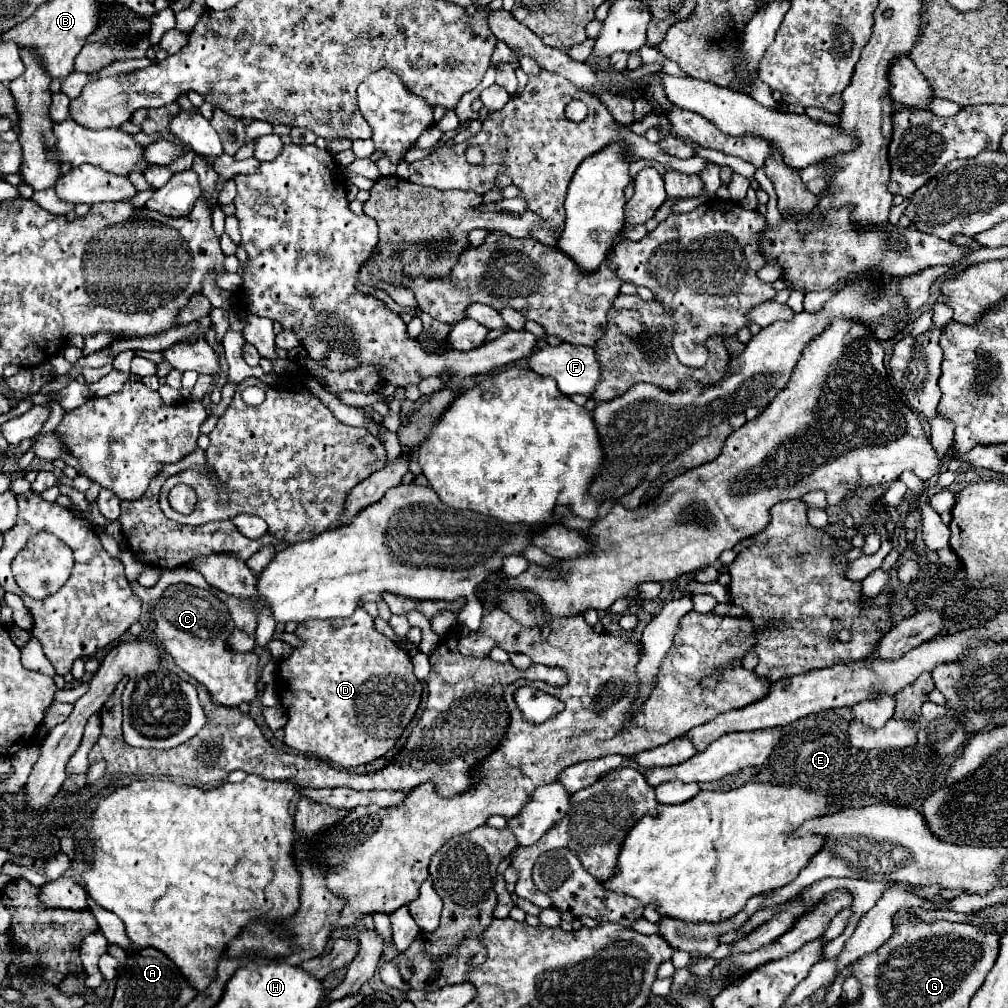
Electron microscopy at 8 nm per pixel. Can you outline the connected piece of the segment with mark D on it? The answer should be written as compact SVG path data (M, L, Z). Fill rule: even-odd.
M362 607L346 619L302 621L294 633L302 641L302 647L296 647L294 653L280 663L276 679L280 701L288 709L288 723L284 727L286 745L294 751L328 759L340 767L358 767L384 757L394 749L422 699L422 683L412 673L410 655L378 633L374 619Z

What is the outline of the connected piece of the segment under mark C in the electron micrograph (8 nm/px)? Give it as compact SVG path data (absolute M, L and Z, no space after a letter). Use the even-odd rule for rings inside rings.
M172 585L160 597L156 611L156 639L170 653L180 669L204 685L210 699L222 707L252 703L258 695L258 661L256 653L238 653L228 647L234 621L224 601L206 589L192 585Z

